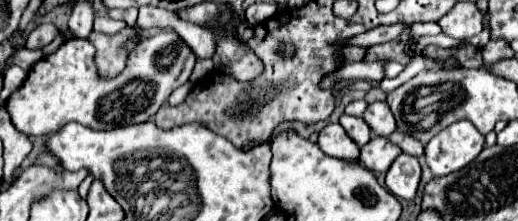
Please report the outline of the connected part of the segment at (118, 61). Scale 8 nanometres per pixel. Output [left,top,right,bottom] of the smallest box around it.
[88,26,140,78]

